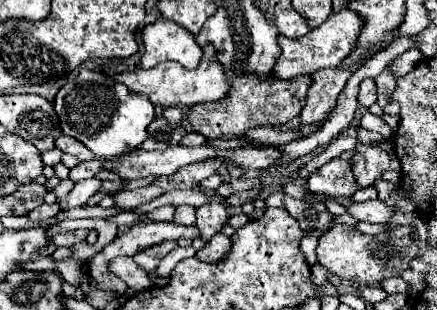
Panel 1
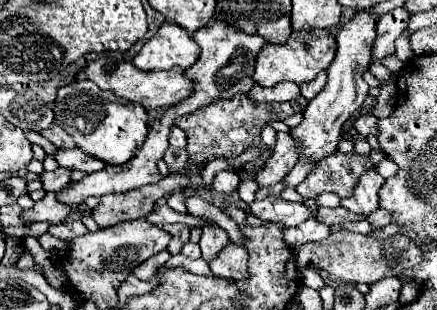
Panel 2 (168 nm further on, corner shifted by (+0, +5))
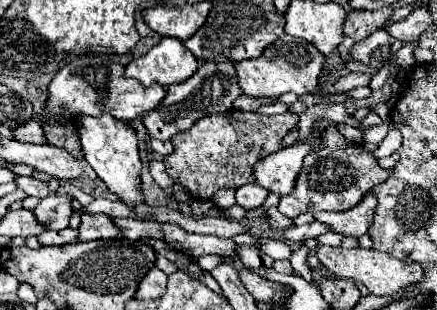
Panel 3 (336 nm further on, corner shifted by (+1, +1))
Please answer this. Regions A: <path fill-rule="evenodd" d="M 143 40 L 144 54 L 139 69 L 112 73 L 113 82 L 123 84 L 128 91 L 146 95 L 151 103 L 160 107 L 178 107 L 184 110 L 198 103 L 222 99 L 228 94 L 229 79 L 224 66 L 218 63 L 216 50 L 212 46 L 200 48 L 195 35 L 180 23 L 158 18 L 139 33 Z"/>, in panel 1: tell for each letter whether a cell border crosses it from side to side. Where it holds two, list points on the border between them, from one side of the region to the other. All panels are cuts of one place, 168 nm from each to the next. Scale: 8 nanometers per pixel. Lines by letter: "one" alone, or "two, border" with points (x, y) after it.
A: two, border (202, 48), (201, 61), (191, 69), (175, 61), (160, 62), (151, 68), (140, 68)

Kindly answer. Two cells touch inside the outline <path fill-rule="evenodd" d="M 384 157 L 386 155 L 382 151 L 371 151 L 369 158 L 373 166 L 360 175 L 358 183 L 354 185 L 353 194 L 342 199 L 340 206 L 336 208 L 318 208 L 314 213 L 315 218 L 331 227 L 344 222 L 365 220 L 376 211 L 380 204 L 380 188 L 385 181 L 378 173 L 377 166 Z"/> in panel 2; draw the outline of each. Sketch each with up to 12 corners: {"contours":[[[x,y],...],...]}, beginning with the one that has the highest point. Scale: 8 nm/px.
{"contours":[[[373,150],[373,166],[360,175],[340,206],[367,217],[379,208],[385,178],[377,166],[386,155]],[[344,206],[318,208],[315,218],[328,226],[365,220]]]}

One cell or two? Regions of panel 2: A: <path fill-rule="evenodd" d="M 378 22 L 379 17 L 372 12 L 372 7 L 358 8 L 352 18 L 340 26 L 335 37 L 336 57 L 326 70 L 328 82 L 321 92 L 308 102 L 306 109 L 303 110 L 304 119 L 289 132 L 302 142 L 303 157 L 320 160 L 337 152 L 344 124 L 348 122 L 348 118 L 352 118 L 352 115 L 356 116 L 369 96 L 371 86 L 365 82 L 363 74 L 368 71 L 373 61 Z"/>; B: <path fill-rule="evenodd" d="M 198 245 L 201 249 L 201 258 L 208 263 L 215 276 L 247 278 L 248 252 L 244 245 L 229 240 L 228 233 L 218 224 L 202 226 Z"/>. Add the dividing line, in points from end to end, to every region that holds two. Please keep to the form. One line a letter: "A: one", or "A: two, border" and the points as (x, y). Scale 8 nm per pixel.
A: one
B: two, border (229, 240), (218, 251), (207, 262)

